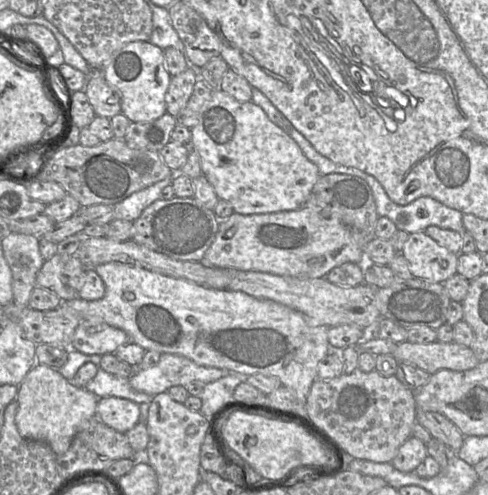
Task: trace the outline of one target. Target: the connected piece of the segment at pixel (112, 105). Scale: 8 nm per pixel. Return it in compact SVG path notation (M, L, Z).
M101 74L88 76L84 92L95 112L95 116L111 119L121 113L118 93Z

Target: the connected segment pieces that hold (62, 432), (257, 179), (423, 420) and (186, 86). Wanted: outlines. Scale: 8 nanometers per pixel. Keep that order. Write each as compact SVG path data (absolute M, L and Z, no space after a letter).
M36 364L18 386L18 410L15 423L19 434L26 439L46 443L57 455L65 454L76 434L96 417L98 397L77 387L57 369Z
M212 89L212 96L210 100L203 105L198 123L191 129L190 148L196 150L199 154L202 174L213 186L218 198L227 201L233 207L235 213L242 215L297 210L303 205L306 205L311 190L320 177L317 166L307 159L297 143L286 132L284 132L280 127L269 120L260 106L253 103L252 101L239 102L220 89Z
M416 406L416 422L426 428L433 438L442 441L452 450L458 452L461 448L465 436L443 414L432 411L419 411Z
M190 65L182 73L171 76L170 85L165 95L167 113L176 117L184 109L198 77L198 69Z

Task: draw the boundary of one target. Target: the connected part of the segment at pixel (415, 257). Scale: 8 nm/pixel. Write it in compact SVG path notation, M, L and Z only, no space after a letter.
M424 231L410 233L404 243L401 254L408 262L408 267L413 277L424 279L430 282L443 283L457 273L458 255L440 245L437 241L428 236Z

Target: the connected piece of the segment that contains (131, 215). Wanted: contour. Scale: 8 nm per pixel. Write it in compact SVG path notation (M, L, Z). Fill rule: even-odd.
M174 172L172 175L164 178L153 185L137 191L123 201L115 204L114 219L135 221L142 213L142 211L151 205L156 200L160 199L161 191L168 185L171 185L174 179Z

